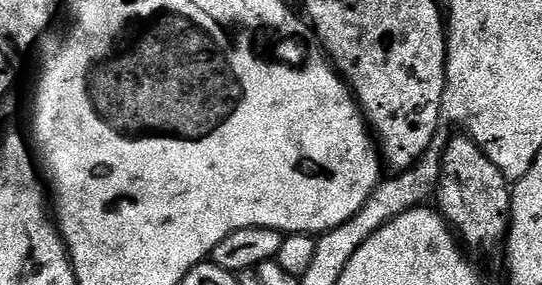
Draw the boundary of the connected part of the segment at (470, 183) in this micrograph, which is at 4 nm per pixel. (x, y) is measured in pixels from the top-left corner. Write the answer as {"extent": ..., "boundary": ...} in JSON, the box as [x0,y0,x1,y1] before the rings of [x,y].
{"extent":[435,136,513,251],"boundary":[[[467,136],[460,137],[451,139],[446,146],[443,146],[441,175],[435,191],[435,197],[437,197],[436,209],[445,217],[446,222],[453,227],[458,239],[470,251],[493,250],[497,245],[498,249],[506,241],[511,225],[513,191],[510,179],[505,178],[503,172],[499,172],[499,168],[495,168],[495,164],[485,155],[483,148],[476,146]]]}

